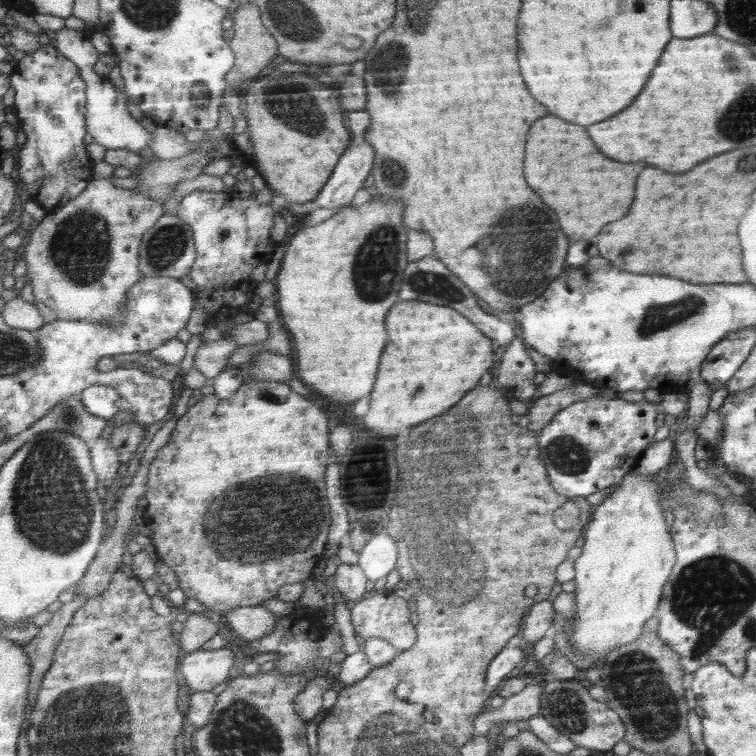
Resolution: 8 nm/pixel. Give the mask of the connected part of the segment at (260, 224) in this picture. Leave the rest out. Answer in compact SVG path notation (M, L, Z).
M199 190L182 198L181 205L176 209L176 214L181 216L192 229L197 255L187 275L196 284L196 306L198 310L202 308L202 312L206 314L207 326L222 326L222 328L230 329L233 325L238 325L233 323L238 314L249 311L254 315L253 307L258 303L255 295L258 282L252 278L252 270L260 264L266 264L266 250L268 250L268 260L272 258L272 252L274 252L274 242L270 238L272 226L274 226L272 206L258 204L254 196L240 196L234 190L225 192Z

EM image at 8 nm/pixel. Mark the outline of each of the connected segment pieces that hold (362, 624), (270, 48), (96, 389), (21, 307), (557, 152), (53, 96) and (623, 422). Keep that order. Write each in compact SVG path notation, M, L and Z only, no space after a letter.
M375 590L359 601L351 603L351 623L360 641L369 638L382 638L399 651L406 651L416 642L414 624L410 622L408 602L404 598L394 596L392 591Z
M241 3L234 12L232 29L229 33L232 50L235 52L236 60L234 66L226 74L229 86L244 86L244 80L254 78L262 68L270 66L273 58L279 55L279 43L274 40L271 31L264 28L262 14L259 8L252 3Z
M95 384L84 389L79 395L88 413L96 417L112 419L122 410L122 395L113 387Z
M21 296L11 300L3 310L6 322L17 329L39 331L46 326L46 318L35 303L24 300Z
M556 116L540 118L540 122L532 126L532 134L528 134L528 166L524 166L524 170L528 170L528 182L532 182L532 188L544 194L544 202L560 214L564 234L574 242L594 238L606 224L620 220L630 210L634 184L644 166L644 162L632 166L606 158L598 152L586 128Z
M54 44L42 45L34 55L27 55L15 65L13 88L16 90L16 108L20 128L27 135L27 142L16 152L17 166L23 182L22 190L29 200L39 203L49 215L64 209L93 179L94 161L86 151L84 136L87 133L85 113L87 106L87 85L80 67L67 58Z
M619 395L614 400L602 400L602 397L588 398L588 400L582 400L564 408L556 414L554 420L540 433L542 459L547 466L547 473L555 491L569 498L586 497L623 481L623 478L634 468L634 464L638 462L638 458L640 458L642 450L648 446L648 442L654 440L654 432L658 430L654 426L656 412L658 412L658 404L645 400L626 402Z

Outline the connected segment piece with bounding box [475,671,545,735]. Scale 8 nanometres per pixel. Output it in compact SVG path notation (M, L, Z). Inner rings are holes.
M532 671L532 682L521 692L509 696L500 708L484 711L475 721L477 733L488 734L491 728L504 726L507 722L529 719L542 708L542 694L545 683L539 673Z

